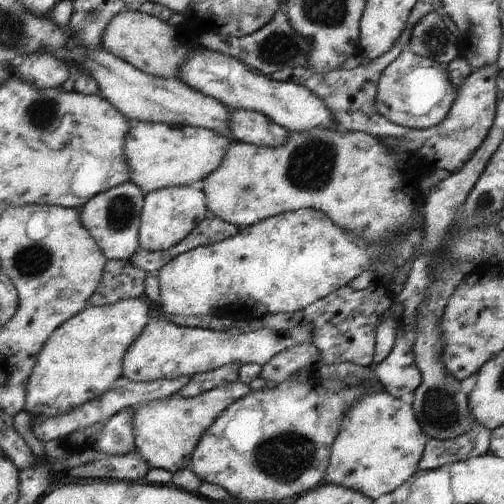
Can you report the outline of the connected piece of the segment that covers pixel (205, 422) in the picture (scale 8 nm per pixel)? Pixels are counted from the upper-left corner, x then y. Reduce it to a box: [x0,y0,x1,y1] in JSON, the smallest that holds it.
[132,380,250,473]

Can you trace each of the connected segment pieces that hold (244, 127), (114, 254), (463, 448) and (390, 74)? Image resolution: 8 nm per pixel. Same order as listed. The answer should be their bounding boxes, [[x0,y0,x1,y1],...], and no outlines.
[[226,110,289,148],[79,181,144,261],[418,420,491,471],[375,48,458,129]]

